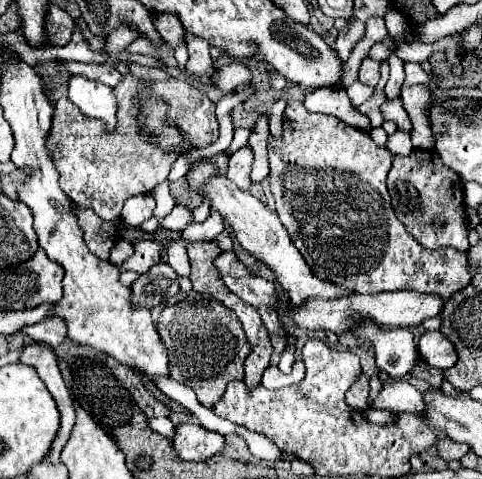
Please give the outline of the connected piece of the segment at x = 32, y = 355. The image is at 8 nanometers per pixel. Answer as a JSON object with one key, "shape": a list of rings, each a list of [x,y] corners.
{"shape":[[[27,343],[27,345],[21,347],[19,361],[37,369],[39,377],[43,379],[45,387],[53,395],[53,399],[57,403],[57,409],[61,413],[61,427],[59,427],[59,433],[57,433],[55,443],[51,447],[51,455],[47,455],[47,461],[57,463],[59,453],[61,453],[63,445],[69,439],[71,427],[75,425],[75,411],[73,411],[71,395],[69,395],[69,391],[65,387],[65,381],[61,377],[61,371],[57,367],[57,359],[55,359],[55,353],[53,353],[51,347],[43,345],[43,343]]]}

